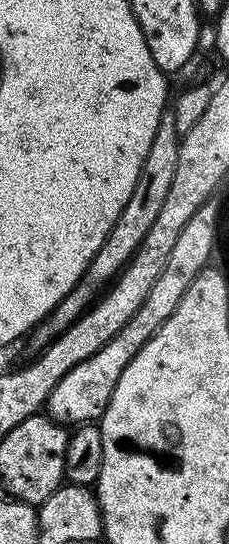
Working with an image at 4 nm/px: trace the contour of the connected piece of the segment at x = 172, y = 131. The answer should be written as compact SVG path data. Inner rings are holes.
M166 109L159 121L159 129L155 129L155 138L151 141L151 149L147 149L147 161L143 161L143 169L139 169L139 181L135 181L135 193L131 193L131 201L123 205L123 213L119 213L119 221L107 233L107 241L95 253L91 265L83 273L83 277L63 297L63 301L49 314L42 323L37 324L31 332L31 340L37 349L44 349L70 327L78 317L89 310L91 304L116 280L124 271L129 260L143 245L143 237L155 225L159 212L164 204L167 193L171 190L171 181L175 178L175 169L179 165L179 149L181 148L182 132L177 130L172 110Z

